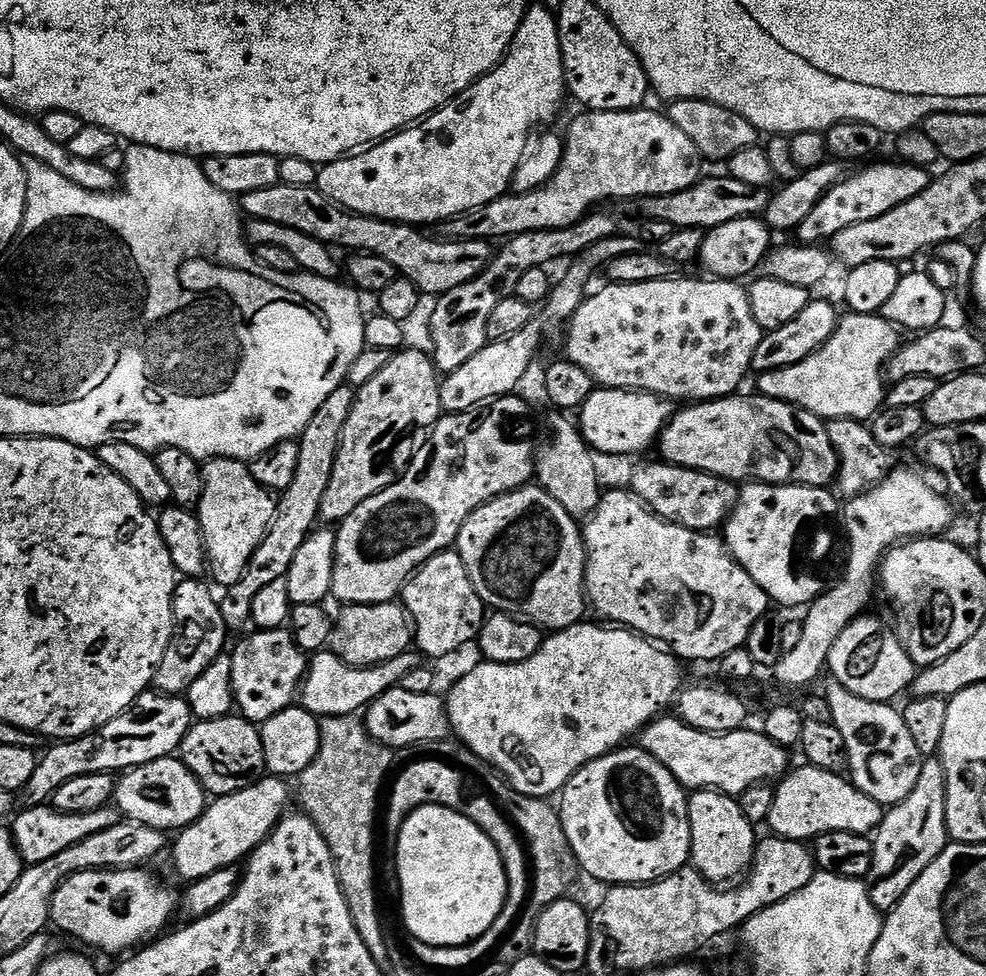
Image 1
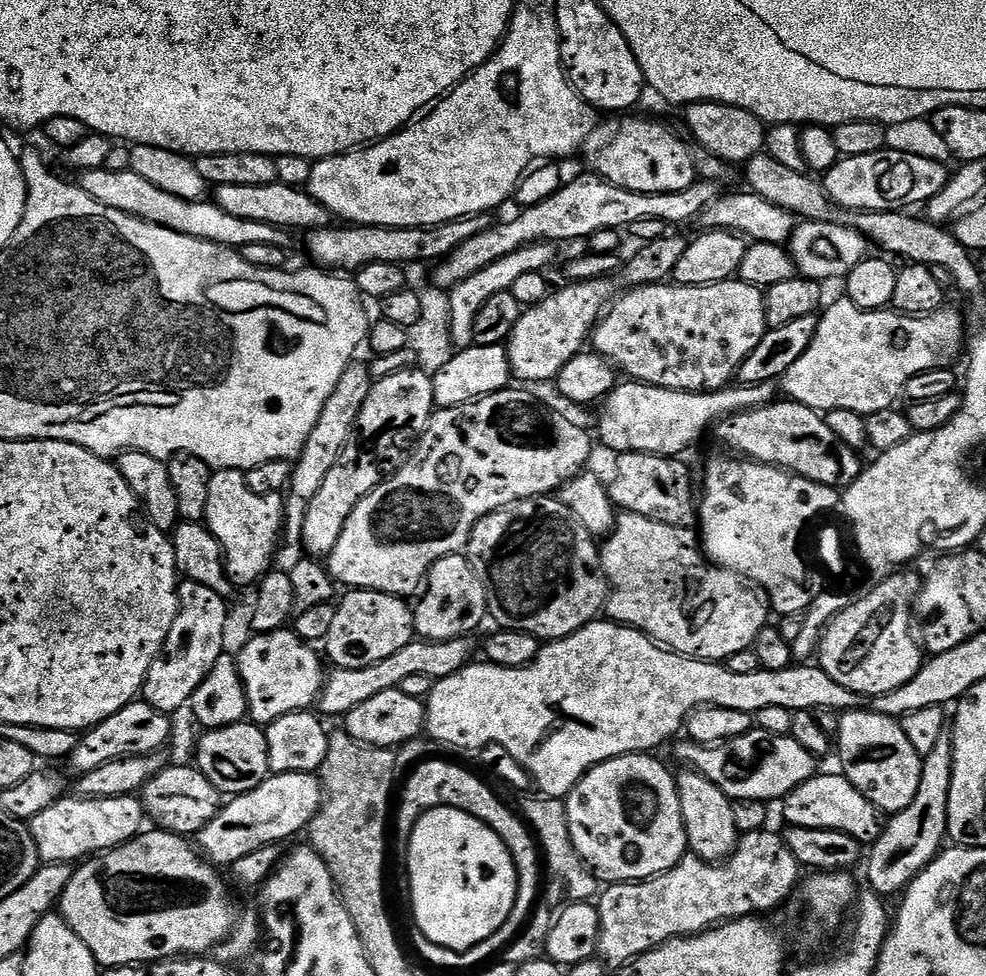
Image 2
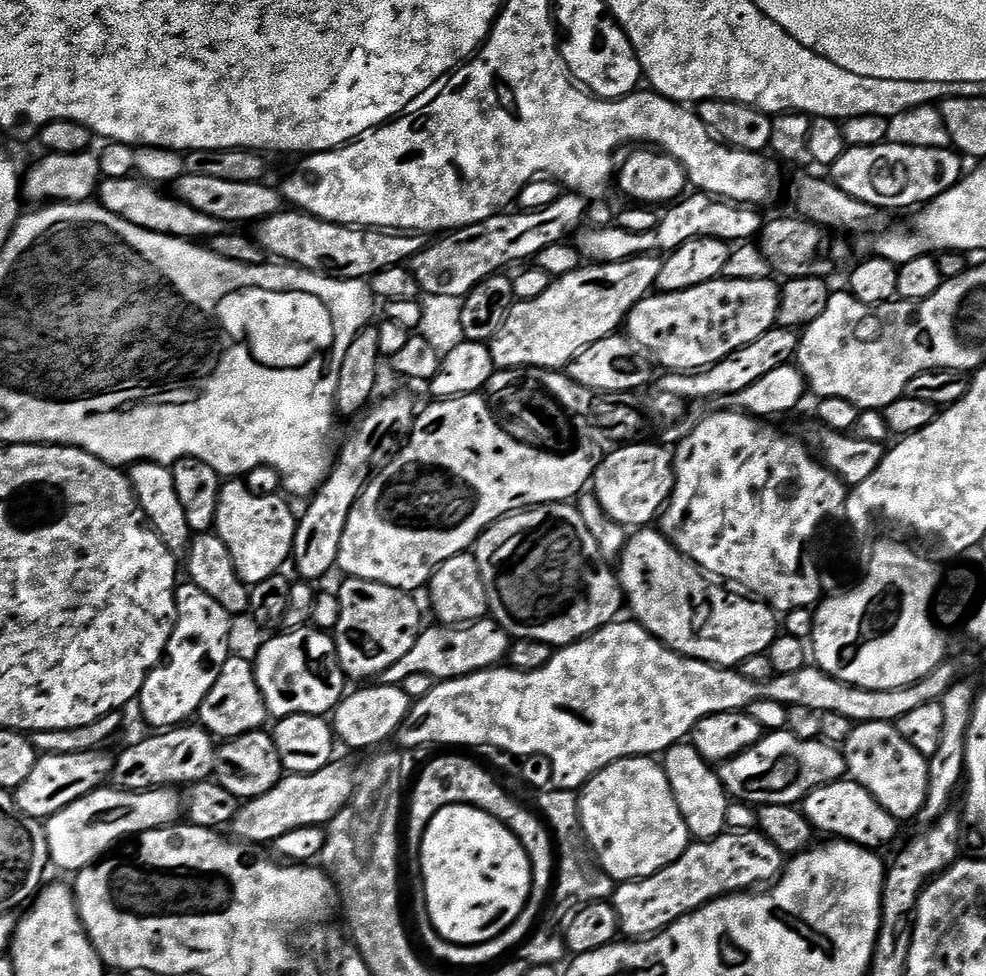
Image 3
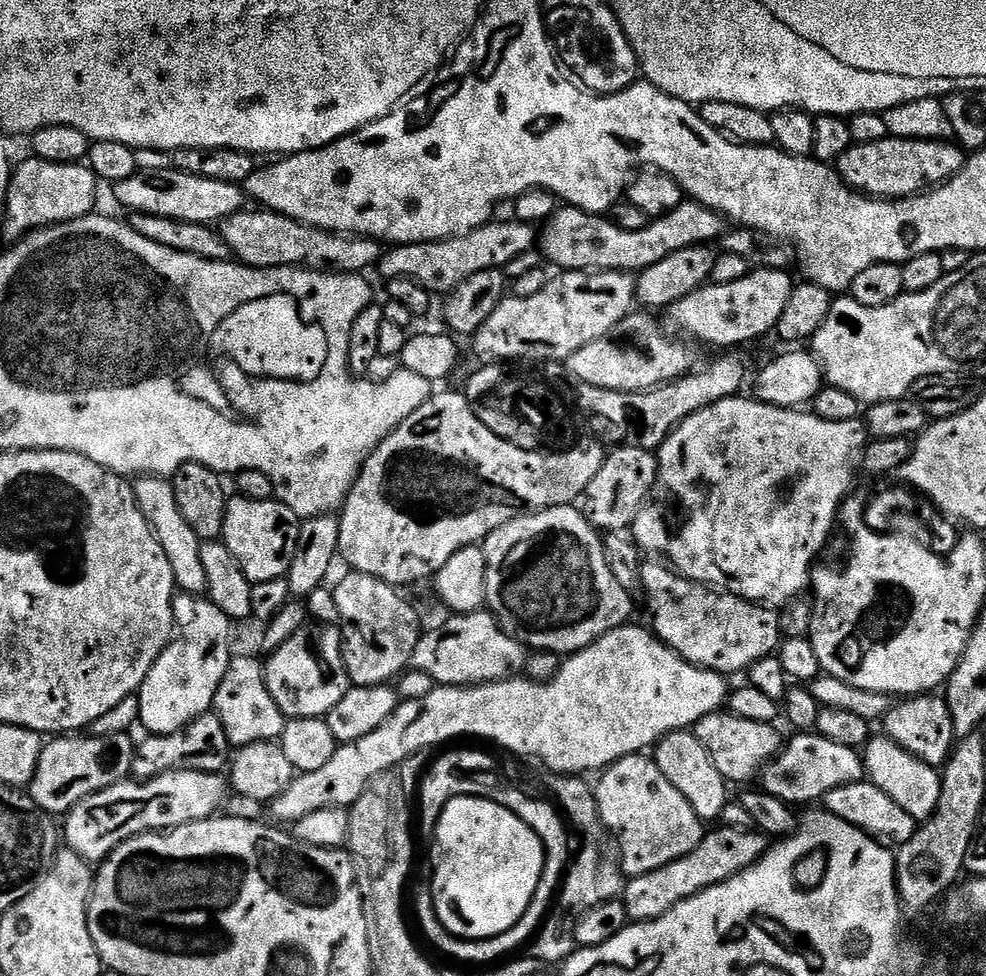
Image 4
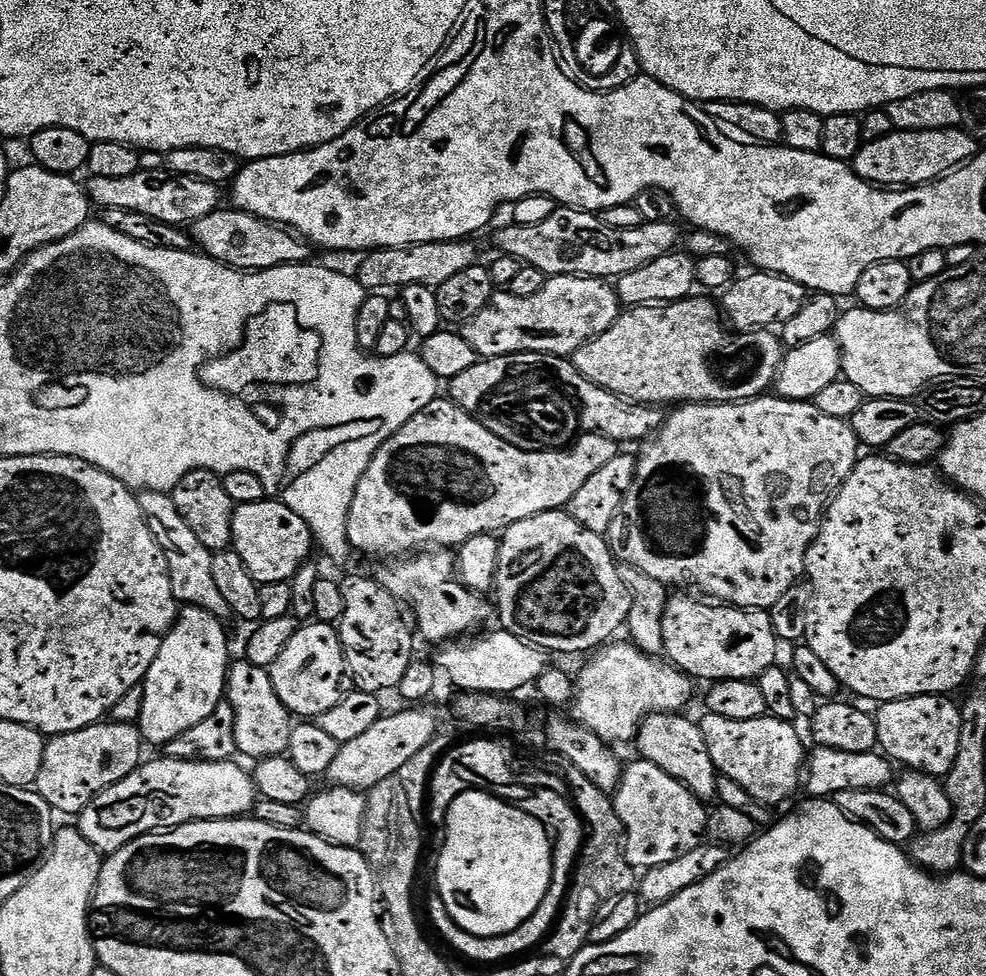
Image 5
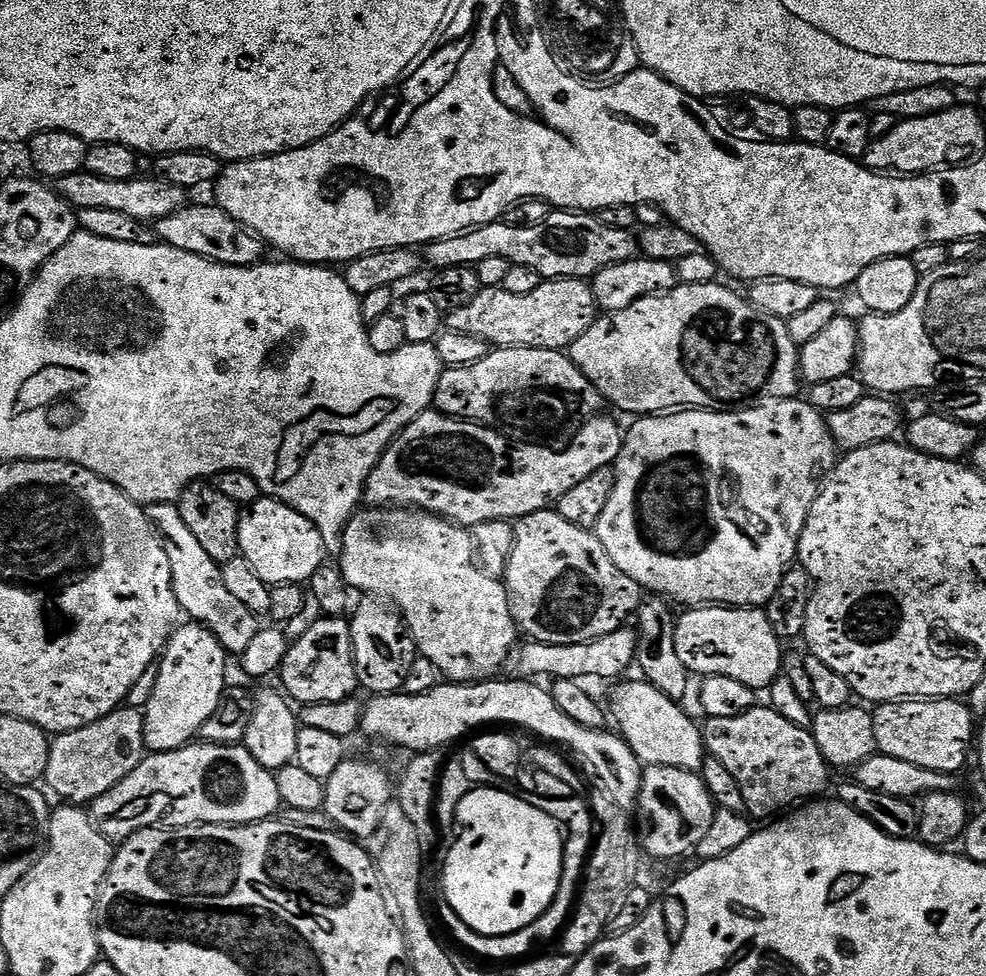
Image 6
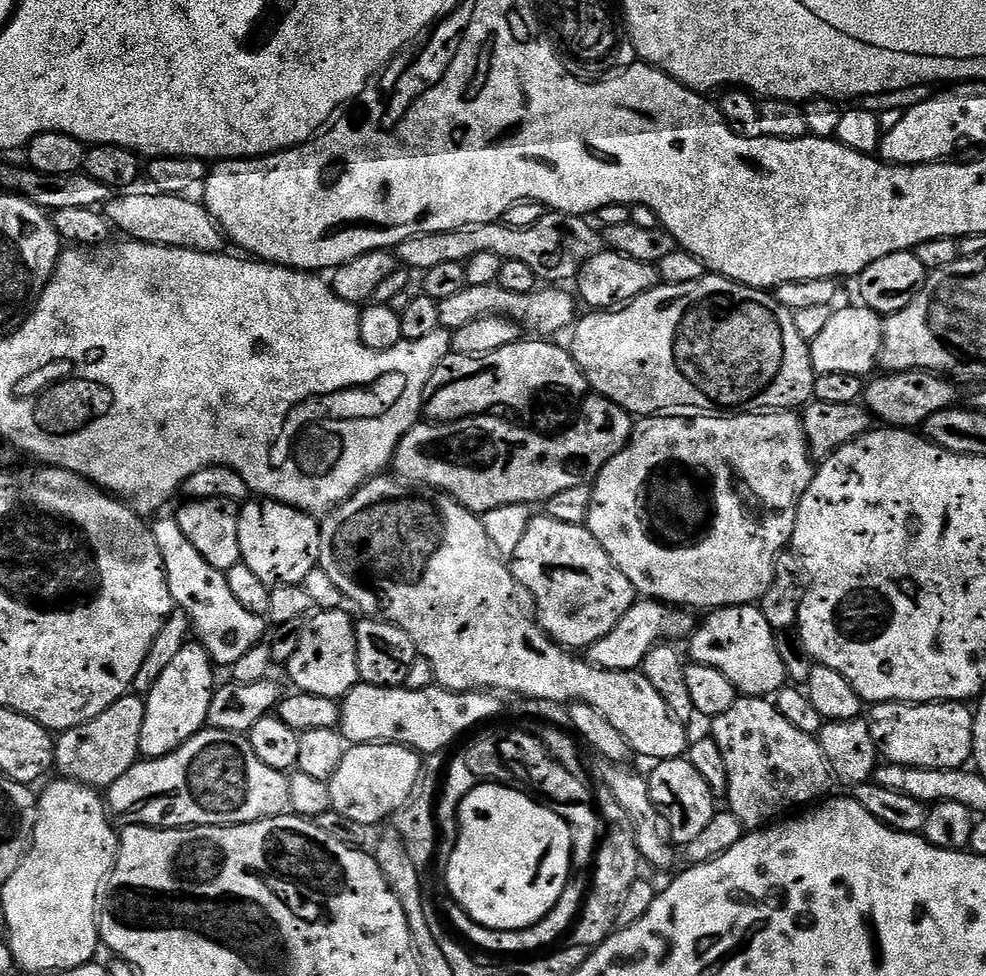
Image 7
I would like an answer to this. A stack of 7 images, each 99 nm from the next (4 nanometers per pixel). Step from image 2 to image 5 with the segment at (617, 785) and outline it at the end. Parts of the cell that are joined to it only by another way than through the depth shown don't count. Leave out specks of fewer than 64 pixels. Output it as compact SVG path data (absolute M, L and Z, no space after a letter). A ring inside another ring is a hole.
M636 758L624 770L614 793L618 818L624 827L624 853L630 866L647 870L682 858L694 846L705 843L709 809L688 787L666 774L654 762Z

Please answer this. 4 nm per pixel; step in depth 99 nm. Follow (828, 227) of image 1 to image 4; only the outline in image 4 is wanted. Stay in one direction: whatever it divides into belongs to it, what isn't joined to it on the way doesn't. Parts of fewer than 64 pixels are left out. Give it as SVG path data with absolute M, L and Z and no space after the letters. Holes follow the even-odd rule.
M899 140L853 144L834 167L851 188L873 198L899 198L929 191L959 174L966 152L948 140Z

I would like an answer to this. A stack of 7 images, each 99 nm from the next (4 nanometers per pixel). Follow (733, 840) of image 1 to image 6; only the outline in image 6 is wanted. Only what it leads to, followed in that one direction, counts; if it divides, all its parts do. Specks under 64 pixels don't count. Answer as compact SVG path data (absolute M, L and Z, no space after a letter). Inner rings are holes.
M627 680L613 687L617 688L612 692L610 716L620 723L619 735L623 736L630 750L634 750L641 765L674 766L687 772L699 773L706 755L701 725L695 724L680 709L681 705L677 701L666 698L666 694L659 692L647 680Z

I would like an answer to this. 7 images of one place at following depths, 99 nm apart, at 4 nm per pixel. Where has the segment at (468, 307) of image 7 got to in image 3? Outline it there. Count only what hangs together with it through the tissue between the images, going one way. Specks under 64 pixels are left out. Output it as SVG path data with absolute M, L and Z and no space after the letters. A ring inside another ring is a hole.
M659 255L635 256L613 264L589 263L574 269L570 274L555 277L550 287L544 293L538 294L538 298L517 300L510 314L506 314L506 322L502 322L502 330L498 330L498 334L490 341L495 367L500 370L567 369L569 362L582 354L582 350L621 331L630 310L634 310L634 306L638 306L638 302L645 300L656 288L658 274L662 274L663 265L664 261Z

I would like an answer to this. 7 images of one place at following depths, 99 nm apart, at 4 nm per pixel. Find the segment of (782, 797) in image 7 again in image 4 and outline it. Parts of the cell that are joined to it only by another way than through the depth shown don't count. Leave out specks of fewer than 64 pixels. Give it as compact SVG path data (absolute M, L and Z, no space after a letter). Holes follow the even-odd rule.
M727 711L711 712L694 726L694 735L714 758L714 766L733 785L744 784L761 775L765 766L775 758L782 747L780 732L775 723L750 722L750 718L738 718Z

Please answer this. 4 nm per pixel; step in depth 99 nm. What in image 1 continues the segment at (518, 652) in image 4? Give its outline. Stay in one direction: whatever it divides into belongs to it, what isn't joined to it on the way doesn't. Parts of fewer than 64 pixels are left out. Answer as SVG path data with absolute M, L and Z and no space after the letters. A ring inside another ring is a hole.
M331 650L317 652L309 659L304 683L300 685L299 707L314 713L317 718L355 716L363 713L379 696L399 686L402 678L406 678L410 670L421 667L421 664L421 657L412 650L398 654L398 658L390 658L390 662L382 662L369 668L351 668L341 656Z

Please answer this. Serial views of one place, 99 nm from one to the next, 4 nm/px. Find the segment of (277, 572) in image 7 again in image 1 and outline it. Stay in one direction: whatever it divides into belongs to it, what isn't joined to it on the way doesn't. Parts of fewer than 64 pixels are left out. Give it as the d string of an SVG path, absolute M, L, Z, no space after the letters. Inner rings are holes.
M211 459L203 465L203 469L204 493L198 505L198 515L208 551L208 572L221 584L221 589L227 590L240 581L242 574L246 574L246 566L254 550L258 550L264 535L268 532L268 527L272 524L272 519L276 516L278 500L267 488L254 482L251 467L245 461Z

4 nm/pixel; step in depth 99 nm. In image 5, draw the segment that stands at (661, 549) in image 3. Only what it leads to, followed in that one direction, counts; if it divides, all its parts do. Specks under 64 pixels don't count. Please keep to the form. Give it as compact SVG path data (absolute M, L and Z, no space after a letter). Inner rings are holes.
M673 595L666 606L666 614L662 620L662 636L664 638L664 656L681 672L687 672L697 681L708 680L756 680L766 669L777 663L776 647L778 641L772 625L771 615L764 610L745 610L735 606L721 606L716 602L703 604L692 596Z

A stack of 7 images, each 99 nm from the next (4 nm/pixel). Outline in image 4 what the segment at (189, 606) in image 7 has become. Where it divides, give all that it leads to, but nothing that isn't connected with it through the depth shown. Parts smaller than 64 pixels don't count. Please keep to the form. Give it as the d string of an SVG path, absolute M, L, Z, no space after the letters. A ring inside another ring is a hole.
M141 476L132 484L132 493L162 550L166 550L166 559L170 562L170 570L174 570L177 589L184 594L207 593L206 573L202 567L200 553L202 541L198 534L194 534L194 530L190 530L186 518L182 518L182 510L178 510L178 501L174 499L171 479L163 476Z

